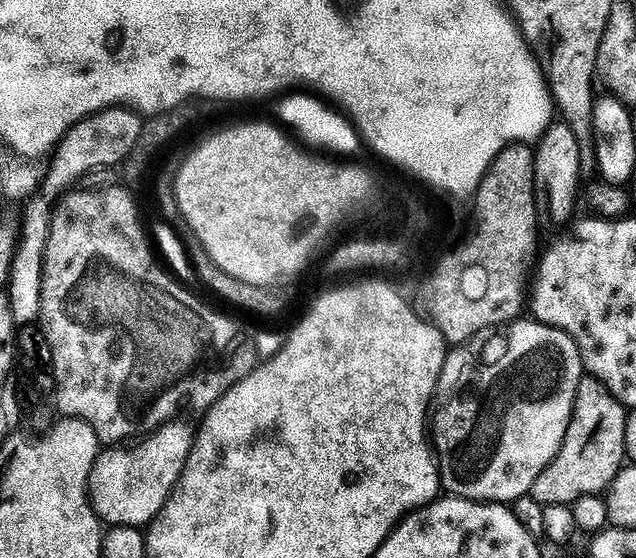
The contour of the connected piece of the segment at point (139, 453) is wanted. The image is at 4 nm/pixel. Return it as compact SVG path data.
M180 422L164 424L136 449L119 447L101 452L91 470L88 489L92 508L103 524L110 527L146 527L167 506L188 464L194 442L193 428Z

